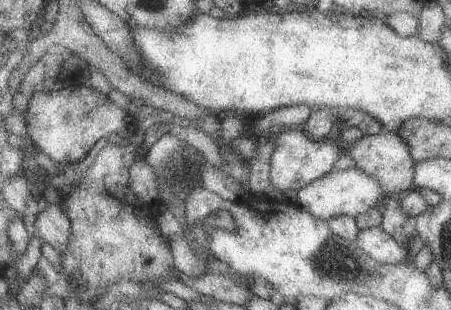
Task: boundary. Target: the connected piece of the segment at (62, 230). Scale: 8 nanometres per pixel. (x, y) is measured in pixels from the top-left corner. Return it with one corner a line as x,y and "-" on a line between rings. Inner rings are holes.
42,204
32,223
35,226
35,235
48,242
55,251
60,253
66,248
69,222
58,204

